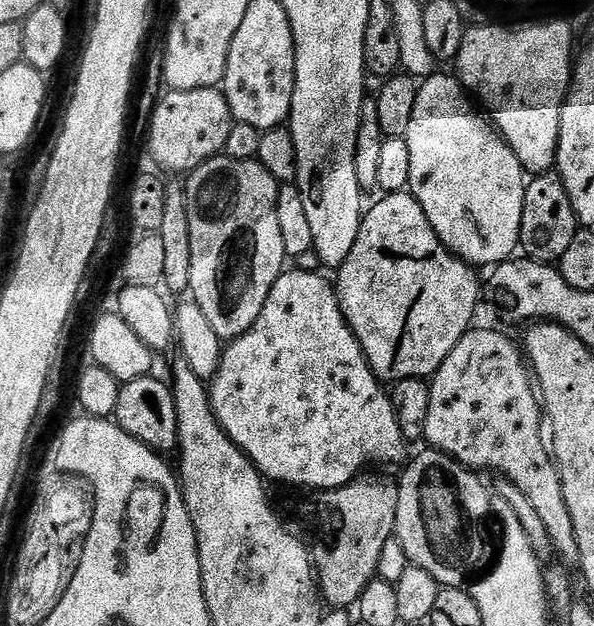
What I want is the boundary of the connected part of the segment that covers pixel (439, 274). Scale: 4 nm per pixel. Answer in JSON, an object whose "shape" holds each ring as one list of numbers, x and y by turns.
{"shape":[[387,193,382,196,380,203,375,203,366,208,363,220,359,226,357,233,357,241,353,241,353,253,349,253,349,257,345,257,345,261,337,269,339,280,334,280,333,286,335,294,339,297,339,304,343,310,343,315,347,319,351,332,357,337,357,341,363,347,363,352,367,355,369,365,373,369,373,373,384,385,394,385,405,381,406,379,422,379,434,376,439,370,439,366,445,361,445,357,449,357,449,353,453,353,453,349,457,345,457,341,461,341,461,337,466,331,472,330,475,319,475,310,479,307,479,275,480,272,472,267,470,263,466,263,464,259,456,259,452,255,450,249,441,241,441,237,437,237,437,233,433,233,433,225,429,225,429,217,425,217,425,209,421,209,421,205,410,193]]}

